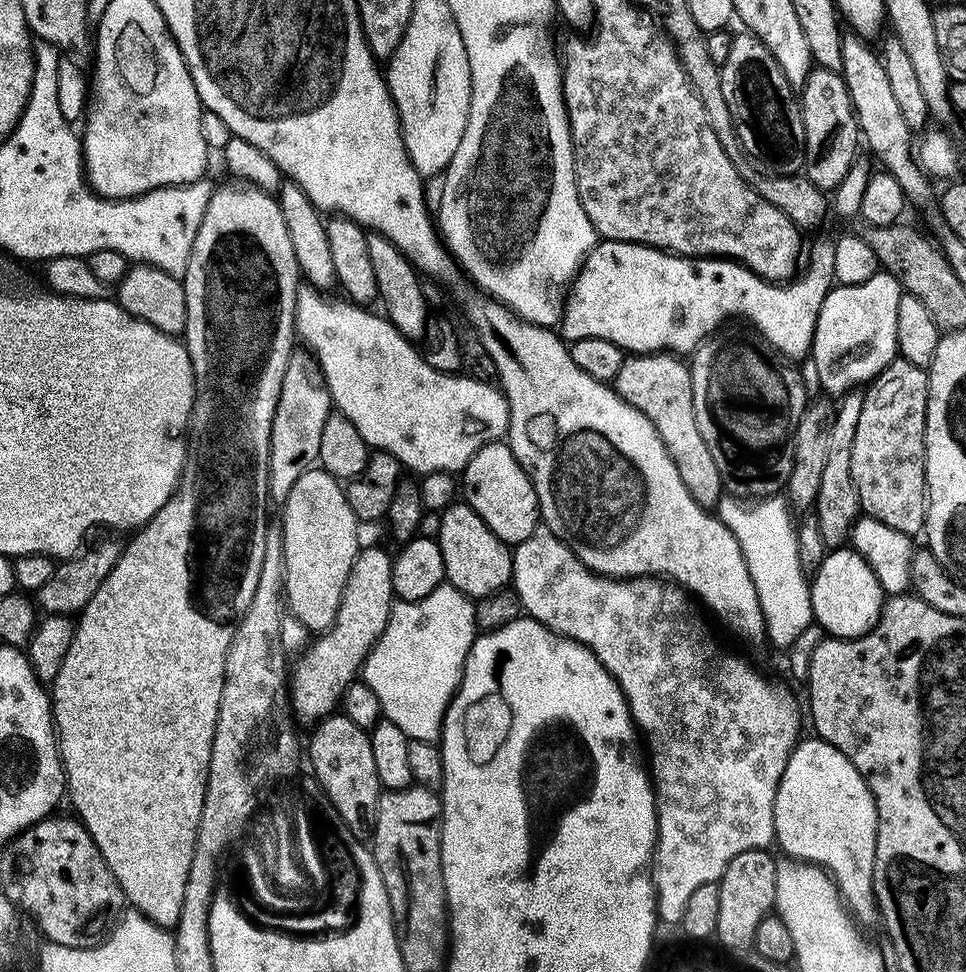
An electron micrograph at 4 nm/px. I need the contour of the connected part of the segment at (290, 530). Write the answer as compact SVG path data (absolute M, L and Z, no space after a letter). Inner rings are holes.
M313 466L294 482L290 494L282 502L284 520L284 595L287 607L300 624L327 630L336 623L336 615L344 597L346 578L354 558L362 547L356 537L358 521L348 505L348 493L329 472Z

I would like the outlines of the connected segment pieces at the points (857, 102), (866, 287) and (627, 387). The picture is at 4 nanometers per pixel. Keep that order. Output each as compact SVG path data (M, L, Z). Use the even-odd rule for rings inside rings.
M844 32L842 38L842 66L841 75L847 82L848 92L851 94L852 107L856 111L860 124L861 135L866 144L869 144L875 156L883 163L883 169L898 179L902 186L905 199L912 205L924 206L928 212L937 211L935 191L932 192L932 183L922 169L914 151L914 142L911 142L912 129L906 126L902 117L902 110L891 93L890 80L886 76L883 59L867 48L865 37L860 33Z
M881 270L866 282L853 285L837 285L829 289L826 298L819 307L815 320L815 334L810 349L810 361L821 386L834 398L841 397L858 387L871 383L880 375L886 365L897 359L897 310L898 302L904 295L897 277Z
M632 354L625 359L622 370L618 370L614 387L619 396L634 406L658 430L674 466L678 466L678 474L682 474L682 482L686 482L686 490L703 508L715 509L722 499L722 485L720 471L714 466L714 457L710 455L710 449L706 442L702 442L702 433L698 431L698 422L694 418L694 390L692 389L692 370L683 359L672 354Z

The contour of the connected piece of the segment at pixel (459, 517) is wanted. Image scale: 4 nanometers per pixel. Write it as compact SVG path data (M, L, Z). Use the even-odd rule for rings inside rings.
M453 502L440 512L438 543L447 583L468 597L489 596L511 581L513 549L495 536L466 502Z

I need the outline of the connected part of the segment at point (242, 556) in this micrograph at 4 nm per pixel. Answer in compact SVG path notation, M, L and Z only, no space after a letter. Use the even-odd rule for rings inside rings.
M217 187L213 191L210 206L206 206L206 214L202 214L202 226L198 226L198 238L194 238L194 246L190 250L190 262L186 262L186 274L182 277L186 294L186 326L182 340L192 363L196 397L192 399L192 415L188 417L184 469L180 471L180 482L162 510L154 513L152 519L133 535L137 536L128 545L123 545L110 574L106 574L94 598L90 598L90 602L79 613L70 650L66 650L66 658L62 658L62 666L58 666L58 674L50 682L52 719L60 746L60 761L64 763L66 796L69 801L72 799L71 811L84 825L84 831L90 834L102 858L110 866L124 892L125 901L141 916L153 920L159 928L165 930L175 929L182 914L182 900L186 894L186 882L195 853L196 832L199 830L207 790L218 706L222 702L226 650L230 650L234 630L246 614L254 598L254 590L258 590L258 574L262 574L264 546L258 536L252 533L252 515L256 512L256 488L252 485L252 479L259 472L261 475L268 471L274 410L282 394L282 378L286 378L288 360L294 351L292 336L294 340L296 293L302 287L298 258L294 258L294 246L290 243L290 233L286 231L286 218L282 218L279 199L260 188L236 187L240 188Z

